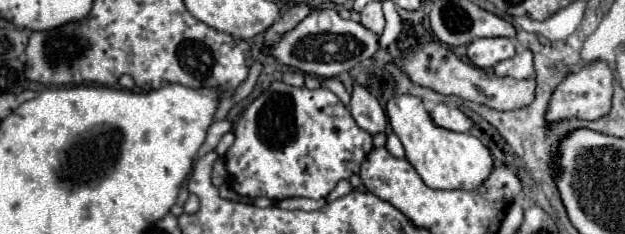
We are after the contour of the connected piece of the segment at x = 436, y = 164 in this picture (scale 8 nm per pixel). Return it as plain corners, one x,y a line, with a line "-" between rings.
399,94
387,102
385,110
393,132
399,136
405,148
405,158
411,162
411,166
417,170
417,174
429,188
473,190
491,174
493,160
481,140
471,134
459,134
437,126
431,120
421,98

